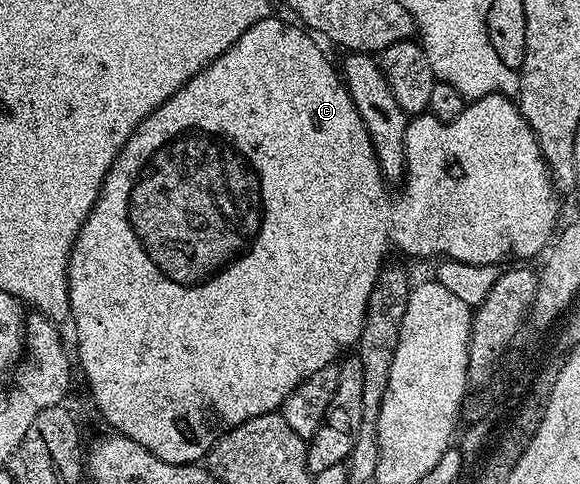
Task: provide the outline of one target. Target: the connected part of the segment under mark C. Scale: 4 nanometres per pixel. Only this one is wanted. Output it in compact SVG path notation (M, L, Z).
M269 16L253 24L253 28L246 30L205 69L194 74L174 96L165 100L165 104L161 104L142 122L133 136L129 136L113 160L69 256L69 322L75 325L75 346L79 349L77 366L87 377L91 398L114 433L137 440L141 448L153 452L153 456L169 464L190 466L206 459L223 435L245 424L245 420L253 416L278 411L299 382L304 382L313 376L313 372L321 372L321 368L346 355L359 341L367 297L373 291L391 246L403 254L440 254L440 259L464 262L470 266L495 266L502 258L538 259L548 249L560 225L560 195L551 181L551 173L547 170L543 153L539 151L535 133L518 105L505 94L474 99L464 105L457 120L442 122L430 112L418 115L417 122L427 126L427 166L408 165L401 186L403 191L390 194L388 183L379 171L379 161L375 159L367 126L349 96L340 71L331 67L322 48L314 42L316 39L302 25L294 21L282 22L275 17Z

